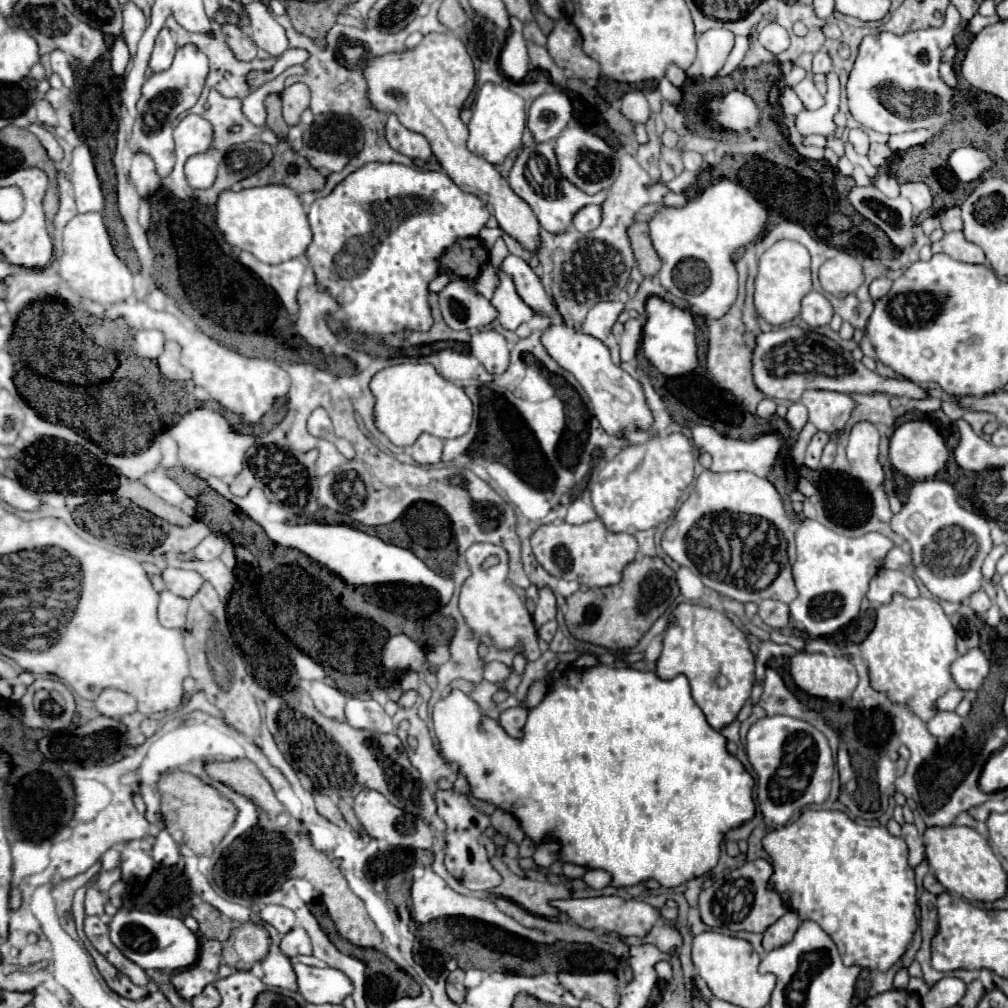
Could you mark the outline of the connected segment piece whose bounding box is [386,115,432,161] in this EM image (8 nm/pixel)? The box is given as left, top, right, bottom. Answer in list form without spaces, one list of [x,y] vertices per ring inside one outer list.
[[[390,115],[388,123],[386,123],[386,141],[390,143],[390,147],[394,151],[398,151],[410,159],[428,161],[432,157],[428,141],[422,135],[408,131],[394,115]]]

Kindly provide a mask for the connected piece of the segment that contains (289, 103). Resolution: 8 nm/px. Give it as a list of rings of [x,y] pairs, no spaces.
[[[296,83],[296,85],[282,91],[284,121],[290,127],[300,123],[300,117],[302,117],[304,109],[308,109],[308,105],[310,105],[310,93],[308,93],[308,87],[304,83]]]

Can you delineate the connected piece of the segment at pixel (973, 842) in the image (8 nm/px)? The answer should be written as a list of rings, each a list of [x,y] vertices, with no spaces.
[[[928,827],[924,831],[924,847],[934,877],[948,891],[954,891],[968,901],[996,901],[1006,893],[1006,871],[1002,863],[994,855],[988,841],[972,827]]]

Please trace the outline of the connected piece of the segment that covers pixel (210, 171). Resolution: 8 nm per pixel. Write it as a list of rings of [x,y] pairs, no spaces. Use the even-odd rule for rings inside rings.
[[[212,147],[204,153],[192,155],[186,165],[184,165],[184,173],[186,173],[186,181],[192,189],[208,189],[212,185],[212,181],[216,179],[216,169],[218,169],[218,151]]]

